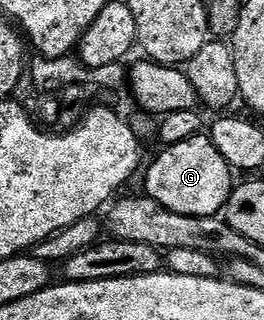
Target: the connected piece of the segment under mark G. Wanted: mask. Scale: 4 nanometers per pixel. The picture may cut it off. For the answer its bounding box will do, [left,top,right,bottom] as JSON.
[145,134,236,217]

